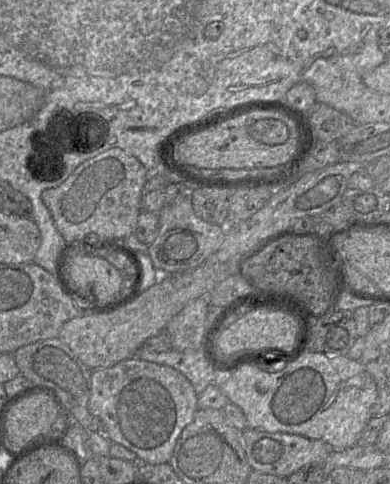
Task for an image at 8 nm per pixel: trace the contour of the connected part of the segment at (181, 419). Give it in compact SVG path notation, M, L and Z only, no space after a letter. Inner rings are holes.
M132 357L114 366L92 370L88 411L102 423L102 432L112 443L123 445L134 452L141 463L168 463L183 429L196 412L198 395L190 381L178 370Z

